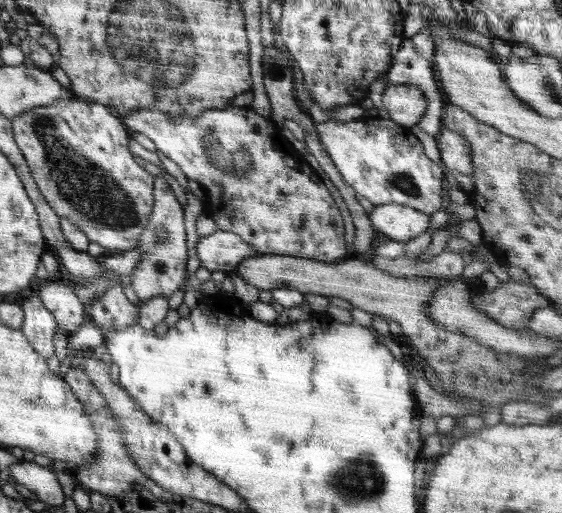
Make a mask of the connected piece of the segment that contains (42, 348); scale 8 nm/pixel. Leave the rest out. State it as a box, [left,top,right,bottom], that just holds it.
[20,297,61,359]

